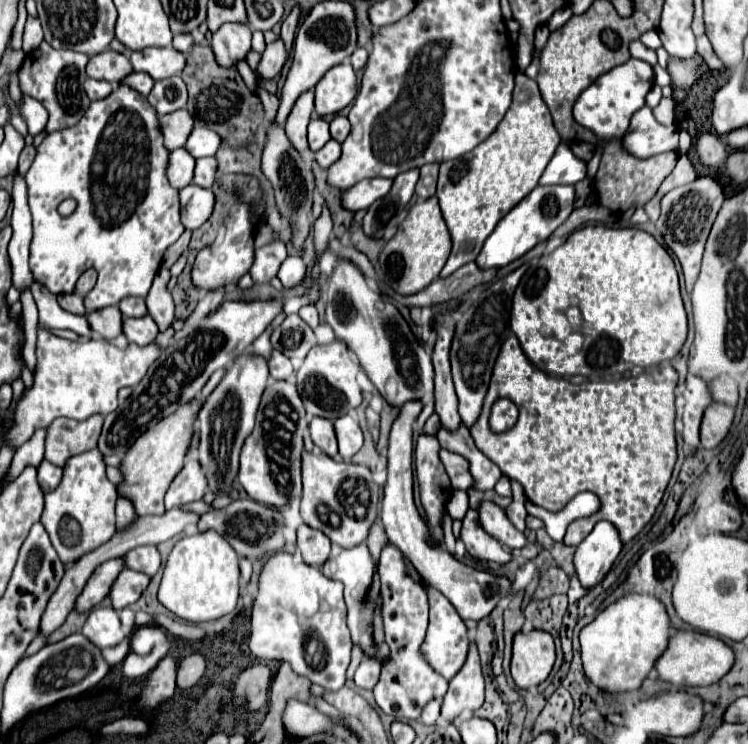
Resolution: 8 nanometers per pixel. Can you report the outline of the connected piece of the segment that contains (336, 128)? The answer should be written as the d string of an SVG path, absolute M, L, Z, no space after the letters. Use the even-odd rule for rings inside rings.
M336 116L336 118L330 122L330 134L332 134L332 138L334 138L336 142L344 142L346 136L348 136L348 132L350 132L350 122L348 122L348 118Z

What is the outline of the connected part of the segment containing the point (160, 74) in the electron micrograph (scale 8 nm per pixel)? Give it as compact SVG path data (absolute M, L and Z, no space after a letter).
M168 46L168 48L146 48L142 52L132 52L130 56L134 70L150 74L154 80L164 80L170 76L176 76L186 66L186 56Z

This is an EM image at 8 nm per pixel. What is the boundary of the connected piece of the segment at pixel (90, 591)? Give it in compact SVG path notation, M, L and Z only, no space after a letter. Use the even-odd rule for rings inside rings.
M122 556L120 558L112 558L102 562L94 574L88 578L88 584L84 588L84 592L78 596L76 600L76 610L78 612L88 612L94 606L98 606L108 594L110 594L110 586L114 584L114 578L118 578L118 574L124 570L122 566Z

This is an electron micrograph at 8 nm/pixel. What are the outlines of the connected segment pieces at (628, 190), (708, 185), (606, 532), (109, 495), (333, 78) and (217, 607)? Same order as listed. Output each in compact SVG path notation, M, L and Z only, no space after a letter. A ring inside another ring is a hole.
M612 142L604 148L600 170L594 178L594 190L596 190L596 194L600 198L598 202L602 206L608 206L612 212L622 214L628 208L642 208L646 202L650 202L650 198L654 198L654 194L658 192L658 186L674 170L674 166L678 162L678 154L664 152L664 154L656 154L648 160L638 160L638 158L632 158L630 154L626 154L618 144L620 142Z
M702 176L696 182L692 182L688 186L674 188L662 196L662 214L656 222L656 228L662 230L668 248L680 260L684 280L686 280L686 292L690 292L694 288L694 282L698 278L700 262L702 262L702 254L704 254L704 244L706 244L708 232L712 228L712 222L714 222L722 202L724 202L724 192L722 192L720 184L710 176Z
M604 520L598 522L594 530L576 548L574 568L582 586L594 588L612 568L620 550L622 550L622 540L618 528Z
M94 448L68 460L64 478L54 492L46 494L42 524L46 526L52 546L62 562L76 562L86 552L106 544L114 534L116 486L106 476L106 462Z
M344 62L330 68L316 84L316 114L336 114L346 108L358 92L358 80L354 68Z
M214 530L182 538L168 556L158 590L160 604L186 622L210 622L230 614L238 602L238 554Z

